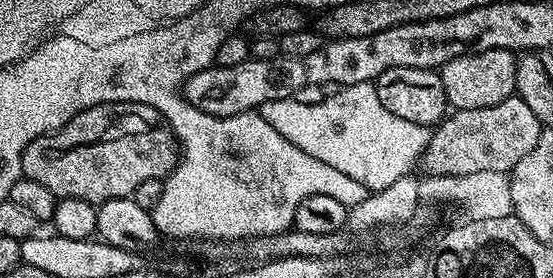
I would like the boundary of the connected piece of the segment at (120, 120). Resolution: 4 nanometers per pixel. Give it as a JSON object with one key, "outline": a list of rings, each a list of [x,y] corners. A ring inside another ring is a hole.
{"outline":[[[111,101],[90,107],[53,133],[43,133],[26,147],[22,155],[22,174],[42,183],[57,197],[86,199],[93,203],[131,197],[138,183],[151,177],[167,178],[178,165],[178,142],[164,116],[154,107],[129,101]]]}

